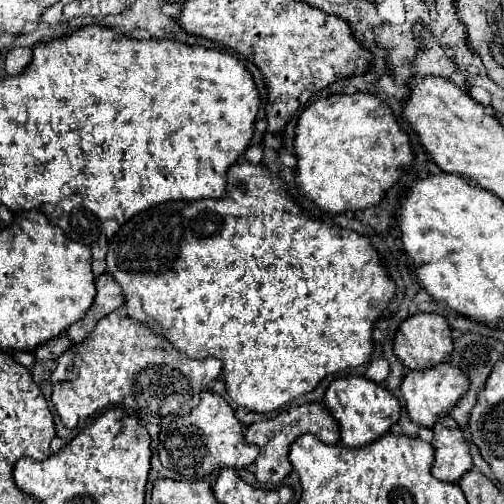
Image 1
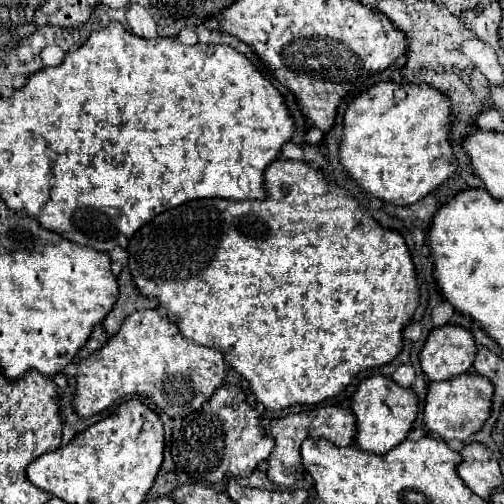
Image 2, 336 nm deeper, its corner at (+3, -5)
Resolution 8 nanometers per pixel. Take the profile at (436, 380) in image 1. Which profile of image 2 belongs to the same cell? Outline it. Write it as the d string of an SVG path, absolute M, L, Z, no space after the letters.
M466 372L452 380L432 382L428 386L424 422L426 422L428 430L432 434L440 436L444 442L450 442L454 438L466 442L490 418L492 394L494 394L494 384L490 380L486 380L486 376L480 376L478 372Z

